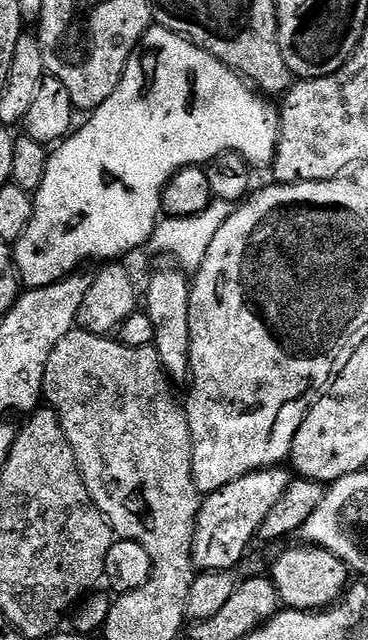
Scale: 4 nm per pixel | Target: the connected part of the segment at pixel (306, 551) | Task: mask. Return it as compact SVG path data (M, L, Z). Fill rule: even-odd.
M298 543L287 549L271 565L269 580L279 592L279 600L286 608L323 611L334 606L349 588L349 570L337 555L315 545Z

